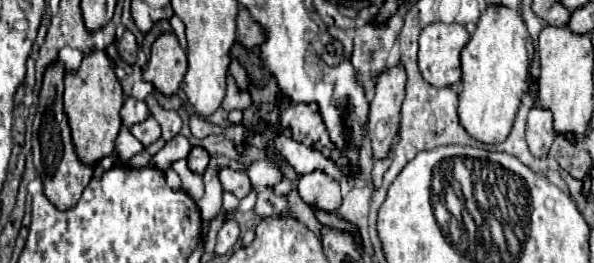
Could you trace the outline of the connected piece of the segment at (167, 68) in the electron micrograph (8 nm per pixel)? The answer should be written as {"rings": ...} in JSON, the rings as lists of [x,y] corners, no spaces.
{"rings":[[[172,32],[158,36],[152,44],[150,60],[142,72],[144,82],[150,82],[162,94],[174,94],[180,88],[188,64],[186,52]]]}

